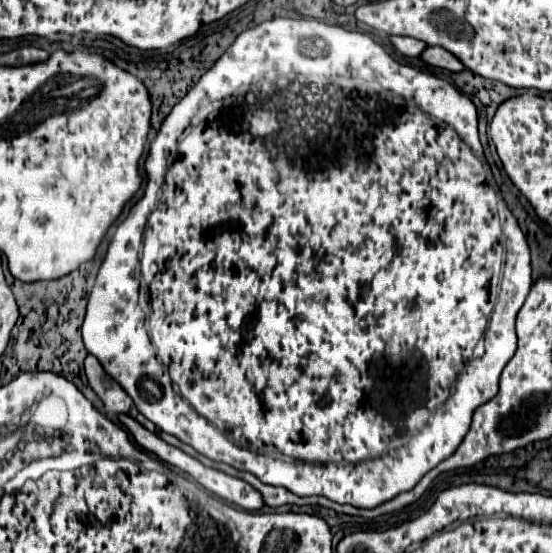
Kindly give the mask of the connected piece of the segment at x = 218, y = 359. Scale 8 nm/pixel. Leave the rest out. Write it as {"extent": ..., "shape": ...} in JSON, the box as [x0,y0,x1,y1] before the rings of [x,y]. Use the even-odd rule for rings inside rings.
{"extent":[83,17,533,509],"shape":[[[277,17],[239,33],[215,65],[173,107],[157,137],[151,141],[145,171],[149,175],[145,197],[139,199],[127,219],[117,225],[89,295],[83,343],[87,351],[101,361],[103,369],[131,395],[135,407],[149,421],[191,445],[201,455],[241,471],[251,471],[267,485],[287,487],[299,497],[323,495],[337,503],[367,509],[413,489],[427,471],[459,447],[469,431],[473,411],[495,397],[499,375],[517,351],[515,319],[533,283],[525,235],[507,206],[500,204],[501,192],[479,139],[478,111],[466,94],[430,72],[397,63],[365,33],[327,25],[317,19]],[[203,99],[209,103],[217,99],[217,109],[197,127],[187,127]],[[137,291],[138,301],[149,298],[148,316],[137,303]],[[479,339],[485,341],[485,351],[475,359]],[[417,411],[423,415],[419,425],[421,437],[411,437],[413,431],[407,429],[407,421]]]}

